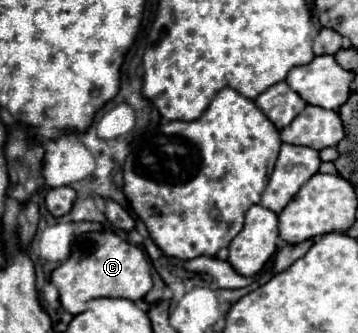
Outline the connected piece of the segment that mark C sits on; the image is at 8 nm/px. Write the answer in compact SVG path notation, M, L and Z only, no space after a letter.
M87 232L77 236L71 256L53 270L53 286L59 290L59 302L69 314L81 314L93 298L127 298L141 300L153 286L145 254L113 232Z

